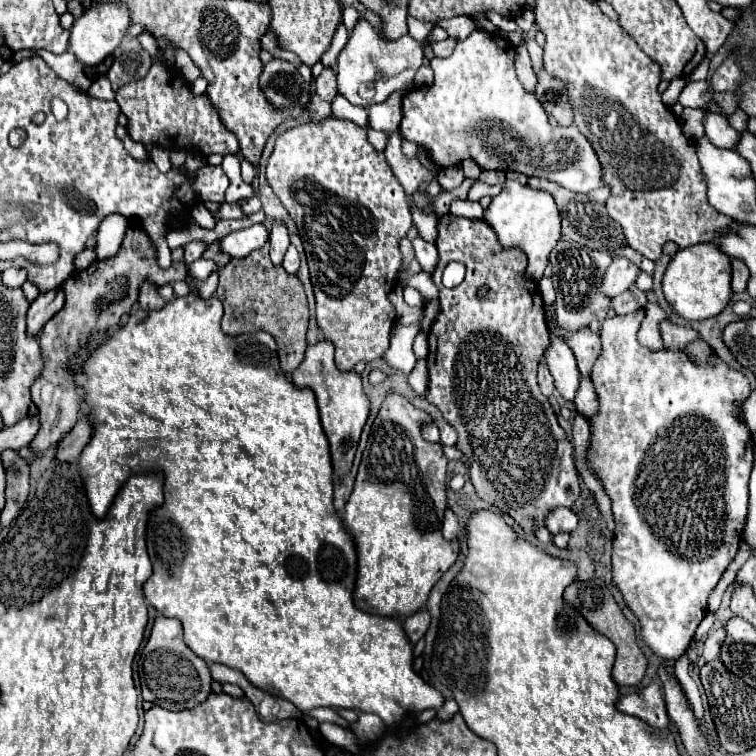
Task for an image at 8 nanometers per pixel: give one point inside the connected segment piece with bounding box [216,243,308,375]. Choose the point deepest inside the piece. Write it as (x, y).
(257, 296)

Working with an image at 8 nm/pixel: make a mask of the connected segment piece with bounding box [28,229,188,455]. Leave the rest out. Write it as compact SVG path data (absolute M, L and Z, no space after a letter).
M128 229L122 249L116 257L94 261L88 269L76 271L70 275L68 281L62 283L62 291L66 295L66 303L62 311L58 311L42 329L40 333L40 349L44 357L44 367L38 379L32 385L32 401L38 409L40 417L40 431L28 445L34 455L42 455L48 447L56 445L78 421L82 399L76 393L72 383L72 373L66 369L68 357L78 351L78 347L88 339L92 331L104 331L110 325L116 325L124 315L130 313L132 305L136 303L138 289L142 281L158 285L168 285L174 281L186 281L188 271L182 263L162 269L156 257L156 245L152 243L150 235L142 229Z

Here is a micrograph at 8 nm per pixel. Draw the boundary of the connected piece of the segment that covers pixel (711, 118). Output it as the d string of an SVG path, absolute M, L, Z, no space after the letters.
M706 113L704 115L704 133L712 145L722 149L734 149L738 143L738 131L728 125L728 119L720 113Z

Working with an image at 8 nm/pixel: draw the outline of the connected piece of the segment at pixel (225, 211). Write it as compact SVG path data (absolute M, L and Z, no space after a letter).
M224 203L217 213L212 213L213 217L218 221L222 219L243 219L244 213L237 203Z

